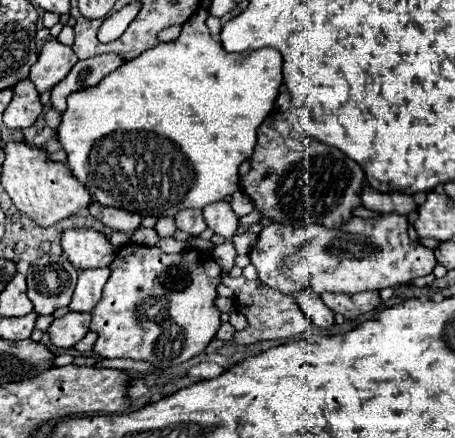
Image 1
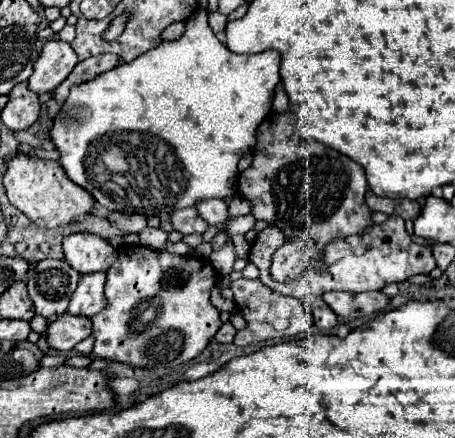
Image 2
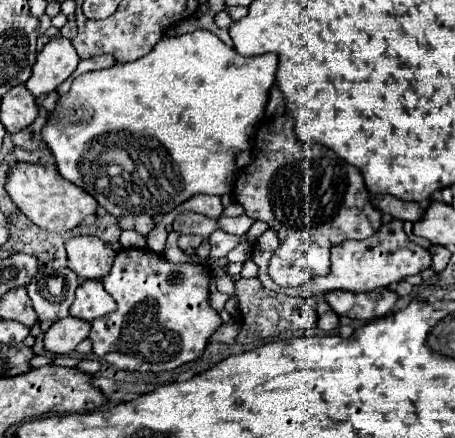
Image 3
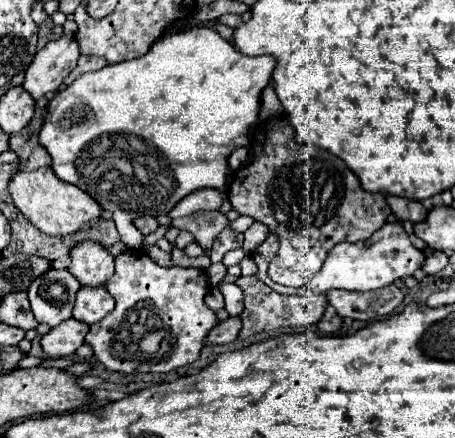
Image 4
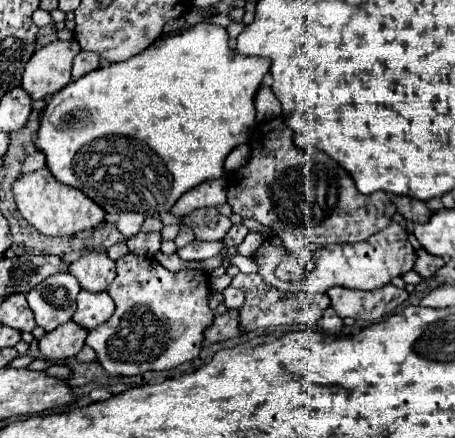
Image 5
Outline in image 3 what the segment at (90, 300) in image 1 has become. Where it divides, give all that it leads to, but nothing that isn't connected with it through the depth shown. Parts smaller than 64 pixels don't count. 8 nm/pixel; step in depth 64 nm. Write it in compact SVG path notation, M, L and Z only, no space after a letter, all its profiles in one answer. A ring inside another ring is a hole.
M86 280L76 290L76 300L70 308L70 316L92 322L114 310L116 310L116 304L114 304L112 296L108 296L108 292L104 290L102 282Z

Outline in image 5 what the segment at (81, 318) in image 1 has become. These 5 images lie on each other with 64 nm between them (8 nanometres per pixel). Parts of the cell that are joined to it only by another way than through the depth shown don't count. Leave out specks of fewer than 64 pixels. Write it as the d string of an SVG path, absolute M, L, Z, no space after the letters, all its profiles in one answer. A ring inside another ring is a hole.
M68 322L56 328L56 332L44 334L38 346L46 360L52 360L52 362L68 360L68 358L74 358L82 350L86 334L88 334L86 328L80 328L76 322Z

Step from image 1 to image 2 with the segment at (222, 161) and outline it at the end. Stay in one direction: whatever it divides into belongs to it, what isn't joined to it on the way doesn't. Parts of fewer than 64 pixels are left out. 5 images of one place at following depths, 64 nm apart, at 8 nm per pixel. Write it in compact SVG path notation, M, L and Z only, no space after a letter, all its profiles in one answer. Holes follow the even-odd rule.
M198 10L188 20L188 26L186 26L186 32L184 32L182 38L164 40L156 48L152 48L146 54L142 54L140 58L136 58L134 62L118 64L116 68L98 74L96 80L88 80L88 82L72 86L70 96L62 104L58 116L54 118L54 124L50 128L50 140L54 142L56 150L60 152L60 166L64 168L66 176L72 182L76 182L78 186L82 186L84 190L88 190L96 198L96 202L102 204L104 208L108 208L110 212L134 212L134 214L144 214L144 216L168 216L174 210L192 206L196 200L234 196L238 192L238 188L236 188L236 180L238 180L236 164L246 152L252 152L252 148L255 148L257 129L263 122L264 116L268 114L268 110L270 110L272 92L274 92L274 86L280 80L278 68L280 68L280 54L276 50L266 50L266 52L260 52L260 54L234 54L234 52L230 52L210 30L208 12ZM112 148L120 148L124 152L124 158L128 162L128 172L134 170L134 182L112 182L114 174L108 172L108 168L104 164L104 152L108 152Z

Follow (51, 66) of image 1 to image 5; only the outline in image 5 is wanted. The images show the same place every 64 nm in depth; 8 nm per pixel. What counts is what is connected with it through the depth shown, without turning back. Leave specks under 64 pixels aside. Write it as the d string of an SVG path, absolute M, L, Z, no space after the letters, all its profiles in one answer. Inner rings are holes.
M56 40L36 50L24 68L22 88L32 100L42 100L44 96L62 90L70 82L72 60L78 52L80 46L76 40Z

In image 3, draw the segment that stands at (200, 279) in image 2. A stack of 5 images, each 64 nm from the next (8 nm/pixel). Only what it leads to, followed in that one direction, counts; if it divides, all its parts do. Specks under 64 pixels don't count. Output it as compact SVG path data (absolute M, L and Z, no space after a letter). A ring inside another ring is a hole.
M122 248L114 260L112 272L102 280L108 294L116 300L116 310L92 322L88 336L92 340L92 352L116 370L128 372L166 372L198 360L208 338L222 324L218 312L214 312L208 302L208 282L210 270L202 264L172 264L154 252Z

